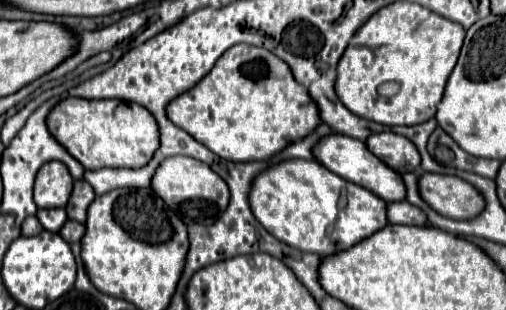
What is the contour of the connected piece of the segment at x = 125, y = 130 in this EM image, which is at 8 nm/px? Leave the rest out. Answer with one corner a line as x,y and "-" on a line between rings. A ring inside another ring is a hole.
62,99
48,115
50,133
86,169
144,167
160,147
160,129
148,109
120,99

